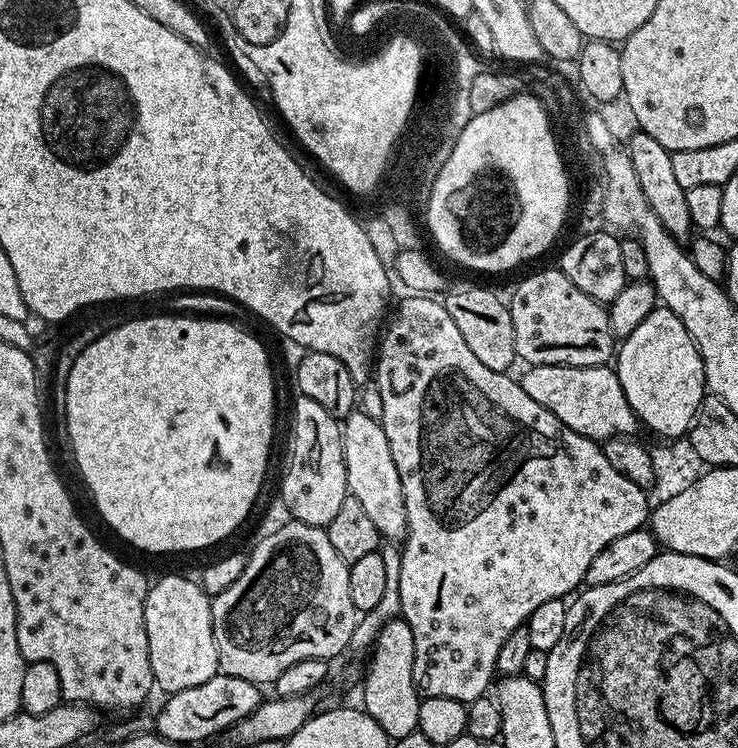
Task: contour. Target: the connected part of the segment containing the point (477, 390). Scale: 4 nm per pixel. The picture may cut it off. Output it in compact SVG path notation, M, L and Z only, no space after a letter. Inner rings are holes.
M408 294L405 297L397 306L396 313L394 308L379 337L378 355L374 360L374 383L382 394L381 421L386 430L386 442L390 442L390 454L394 454L394 466L398 466L398 474L402 478L402 494L406 502L408 534L400 548L402 574L398 578L398 594L402 598L400 616L414 634L414 682L417 692L421 697L454 698L469 704L493 687L492 676L497 675L498 652L506 638L527 622L542 602L571 597L584 584L584 575L586 570L590 570L590 562L594 562L594 554L606 550L614 538L622 538L622 534L630 534L649 523L649 493L634 486L626 474L614 470L597 441L570 430L557 416L550 414L546 406L538 406L538 402L526 394L519 379L511 380L508 372L482 366L482 362L478 362L478 357L470 351L470 346L466 346L458 326L454 326L439 299L428 294Z

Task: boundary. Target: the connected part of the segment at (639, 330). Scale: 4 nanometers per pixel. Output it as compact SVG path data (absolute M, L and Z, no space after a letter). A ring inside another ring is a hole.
M656 307L634 329L634 334L623 337L619 341L618 351L614 356L614 371L622 390L626 394L626 402L634 410L637 421L644 424L652 432L664 436L660 438L680 438L692 427L692 420L700 409L700 404L706 395L704 383L704 363L696 343L690 338L686 326L668 308Z

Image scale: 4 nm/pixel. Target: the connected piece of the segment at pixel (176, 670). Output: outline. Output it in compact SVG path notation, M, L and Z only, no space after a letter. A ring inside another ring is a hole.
M164 576L153 583L144 603L144 625L150 646L150 666L157 689L164 694L190 690L210 682L220 672L212 629L212 601L195 579Z

